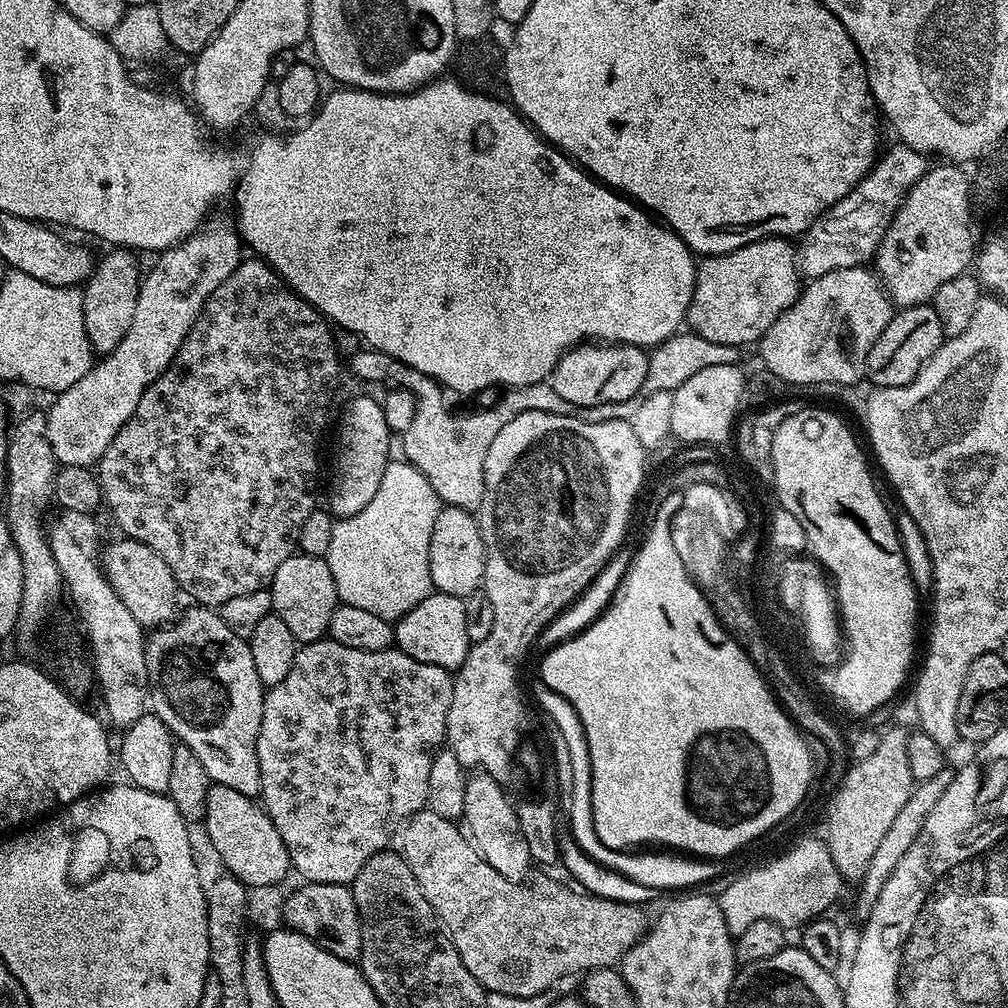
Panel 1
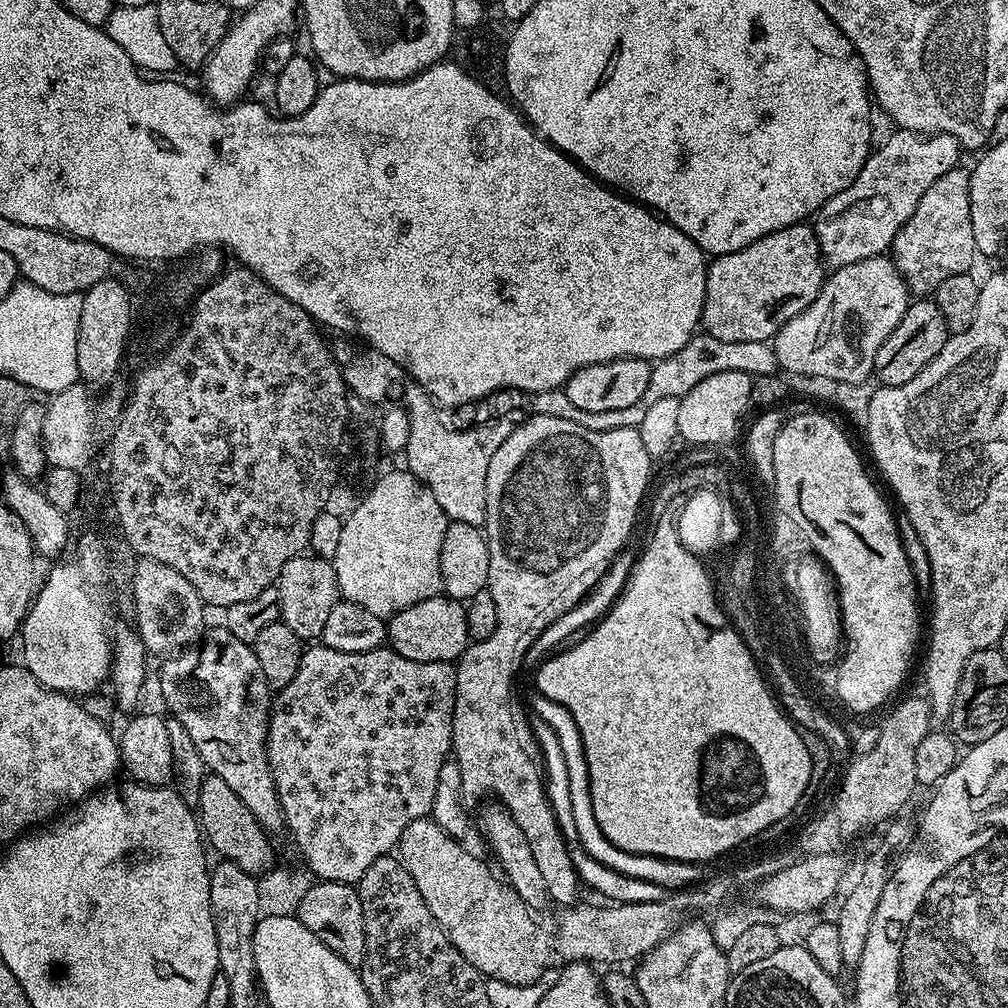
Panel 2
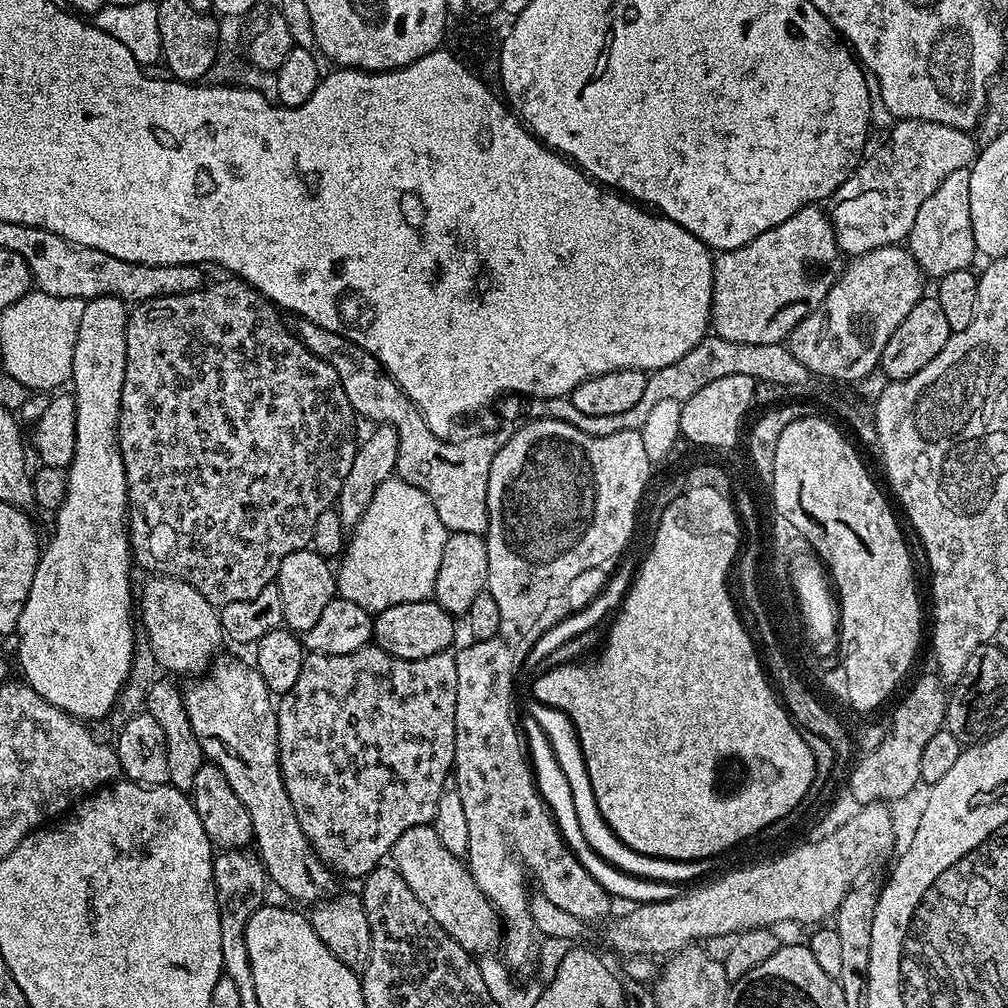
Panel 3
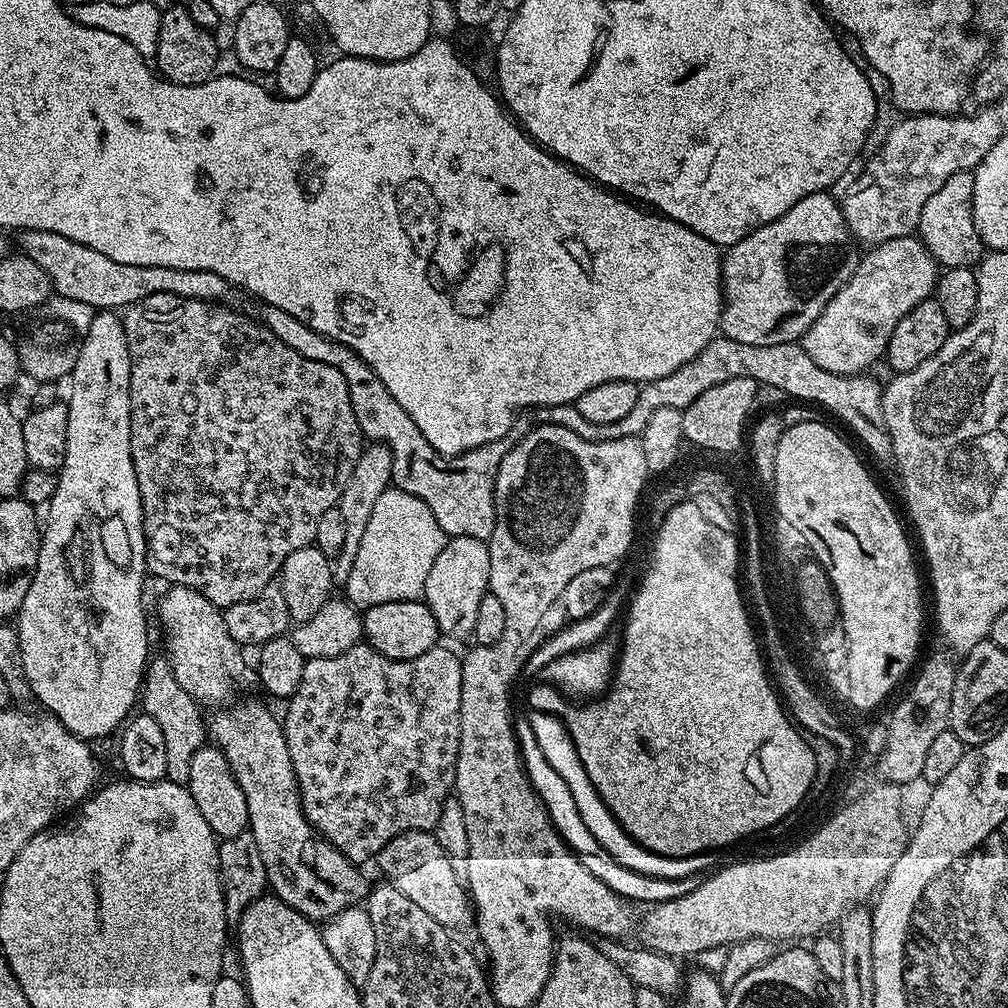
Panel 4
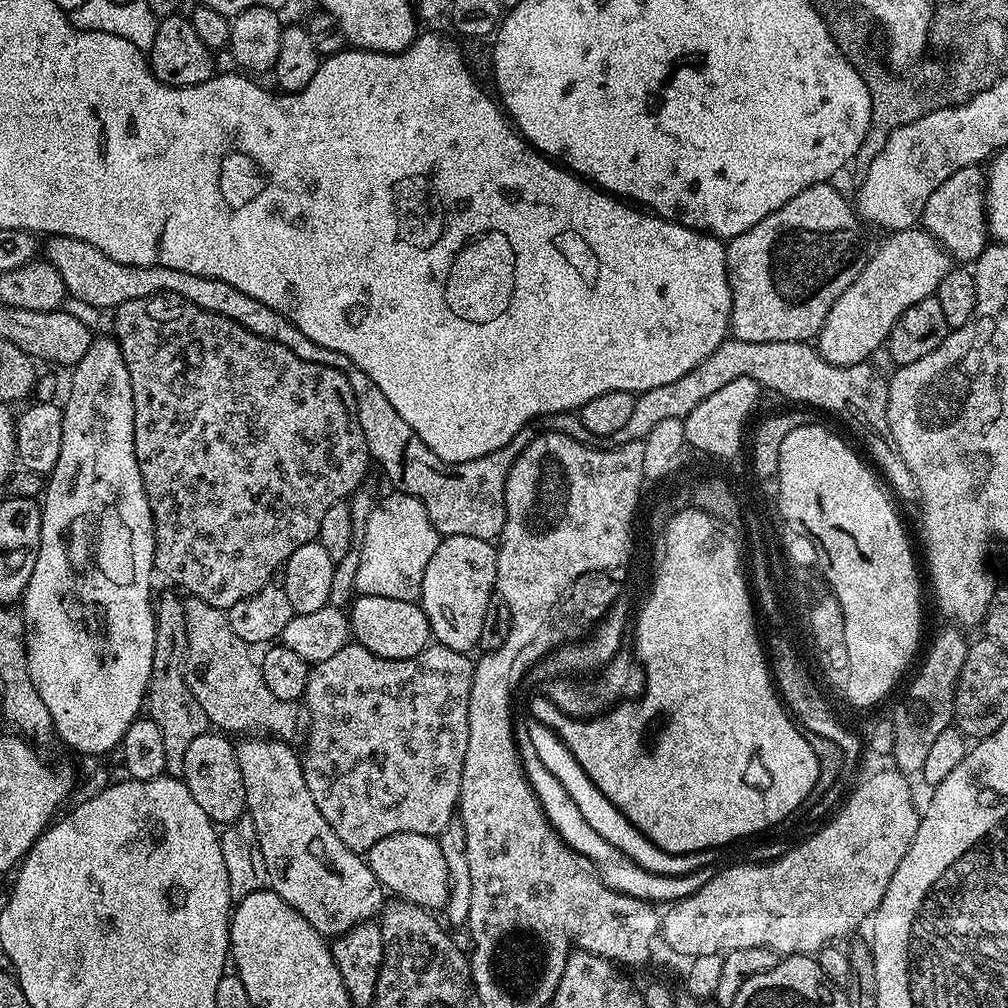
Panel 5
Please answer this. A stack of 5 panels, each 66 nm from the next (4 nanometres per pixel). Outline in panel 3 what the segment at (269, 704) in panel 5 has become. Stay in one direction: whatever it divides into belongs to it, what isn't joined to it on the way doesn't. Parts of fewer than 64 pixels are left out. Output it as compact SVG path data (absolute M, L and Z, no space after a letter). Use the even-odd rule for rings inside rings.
M157 575L145 586L141 596L139 593L138 620L143 635L144 632L148 635L153 658L166 671L177 672L180 676L191 677L207 672L221 651L220 643L226 640L217 605L198 594L194 586L175 580L172 576Z

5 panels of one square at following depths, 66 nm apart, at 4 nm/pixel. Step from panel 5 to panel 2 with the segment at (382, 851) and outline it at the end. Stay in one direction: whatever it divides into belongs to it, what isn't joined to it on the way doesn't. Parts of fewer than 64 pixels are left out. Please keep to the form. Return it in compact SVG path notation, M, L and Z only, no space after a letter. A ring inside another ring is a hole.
M431 818L415 820L402 830L402 838L398 845L398 859L414 878L414 886L418 886L418 894L430 906L430 914L440 924L440 928L450 938L450 942L474 966L481 976L490 980L501 980L511 984L534 984L541 979L540 968L532 964L532 943L536 940L536 924L532 909L518 898L514 889L498 879L497 873L487 868L472 852L463 848L461 841L448 836L442 826L435 824Z

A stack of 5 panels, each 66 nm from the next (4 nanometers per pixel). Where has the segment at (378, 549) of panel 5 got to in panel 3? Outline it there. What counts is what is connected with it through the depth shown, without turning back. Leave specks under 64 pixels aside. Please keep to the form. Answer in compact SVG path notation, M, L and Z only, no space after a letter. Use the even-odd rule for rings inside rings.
M393 478L378 486L374 498L370 498L370 506L366 506L366 514L351 529L346 540L346 547L339 557L336 572L336 591L339 599L358 602L370 613L378 613L390 606L402 606L402 602L422 602L435 593L438 566L442 566L442 550L446 550L446 542L450 533L442 526L442 518L438 518L438 510L434 510L434 502L418 486L410 486L410 482Z

